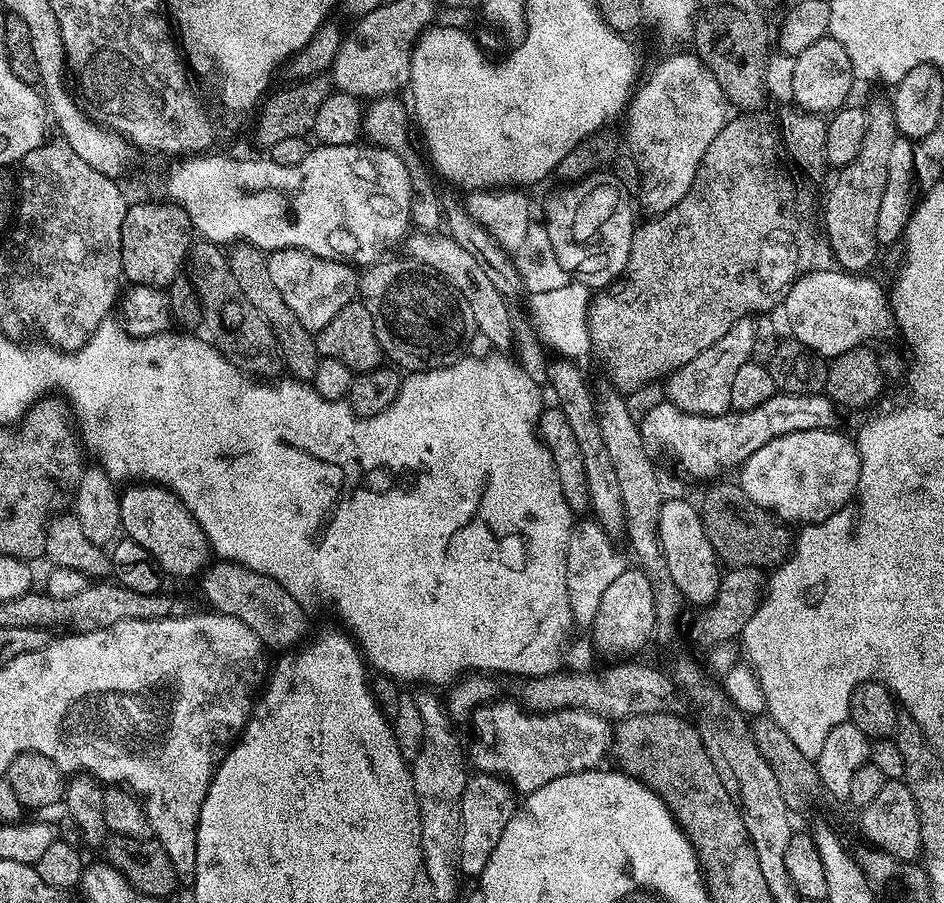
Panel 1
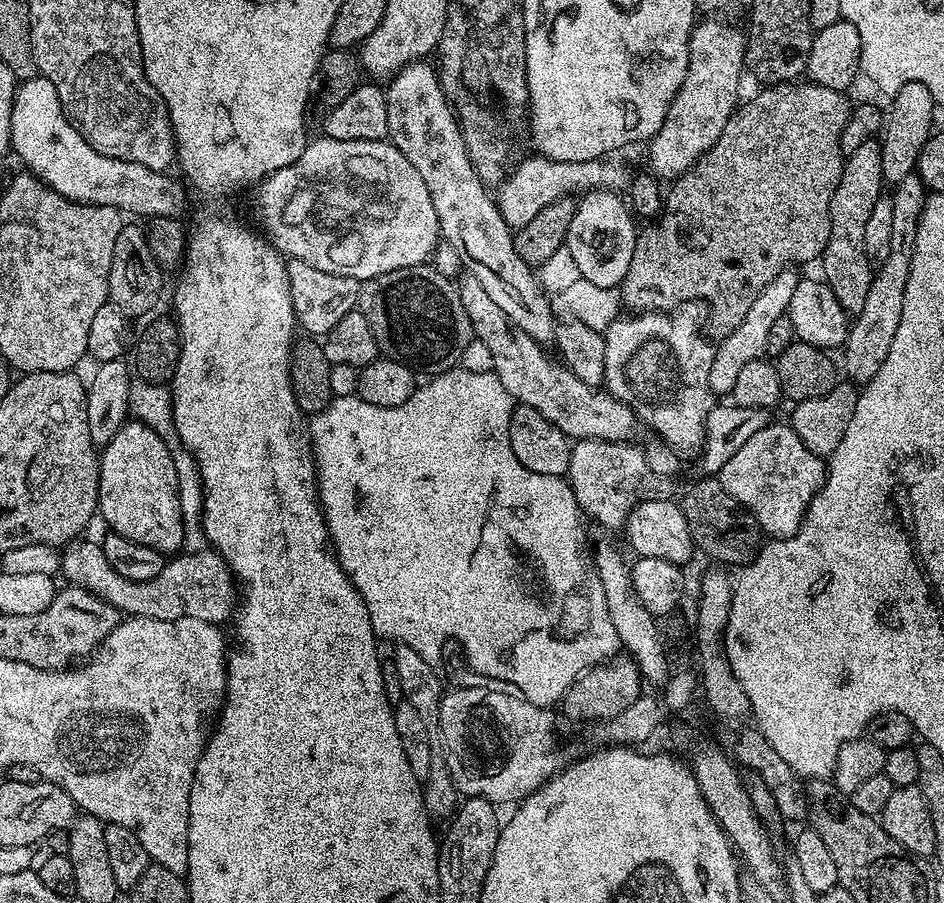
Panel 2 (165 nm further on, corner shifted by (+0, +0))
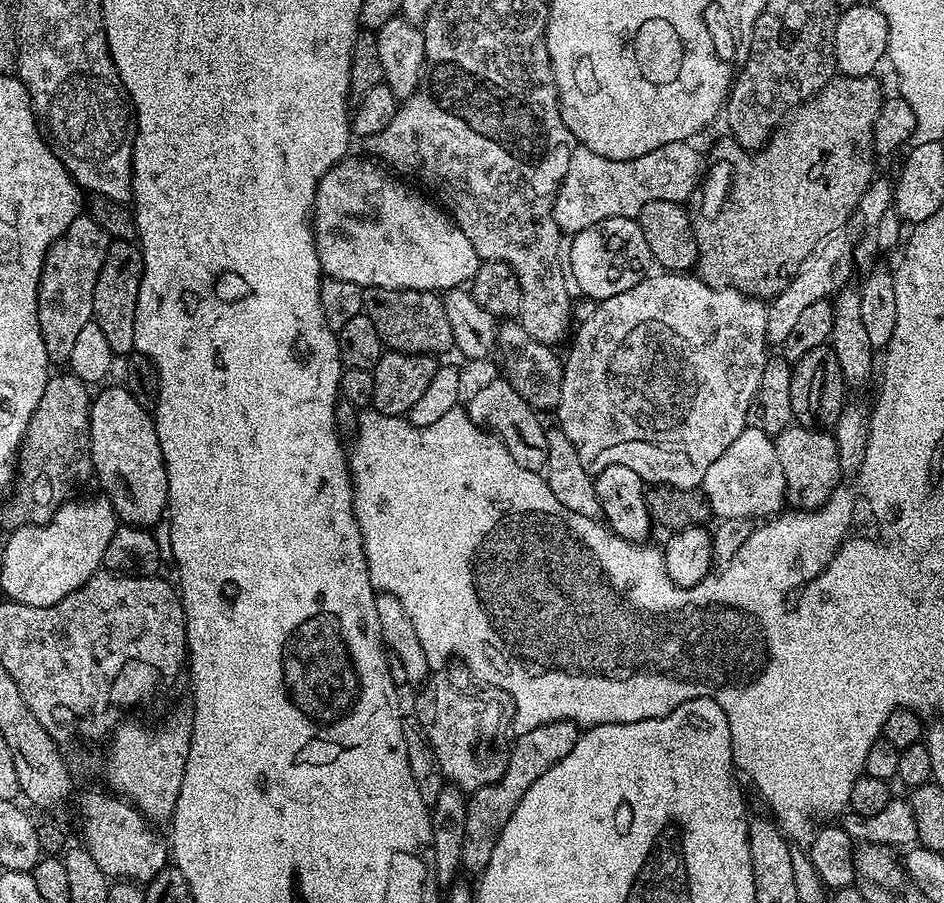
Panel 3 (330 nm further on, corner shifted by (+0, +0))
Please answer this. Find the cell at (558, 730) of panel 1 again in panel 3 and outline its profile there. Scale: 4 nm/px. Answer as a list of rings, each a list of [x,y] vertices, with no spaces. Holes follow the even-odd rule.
[[[435,678],[417,692],[420,693],[416,696],[414,719],[428,735],[434,754],[438,754],[438,766],[442,766],[445,781],[468,794],[500,782],[508,762],[505,749],[496,748],[504,728],[505,701],[492,696],[463,696],[450,681]]]

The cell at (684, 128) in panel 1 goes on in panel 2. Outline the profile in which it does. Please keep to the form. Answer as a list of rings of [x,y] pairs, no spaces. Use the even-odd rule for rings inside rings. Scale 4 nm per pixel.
[[[704,18],[692,29],[688,43],[688,73],[672,99],[658,134],[648,144],[649,169],[657,179],[668,182],[692,168],[718,140],[738,107],[740,75],[746,72],[746,36],[732,24],[735,23],[720,18]]]

